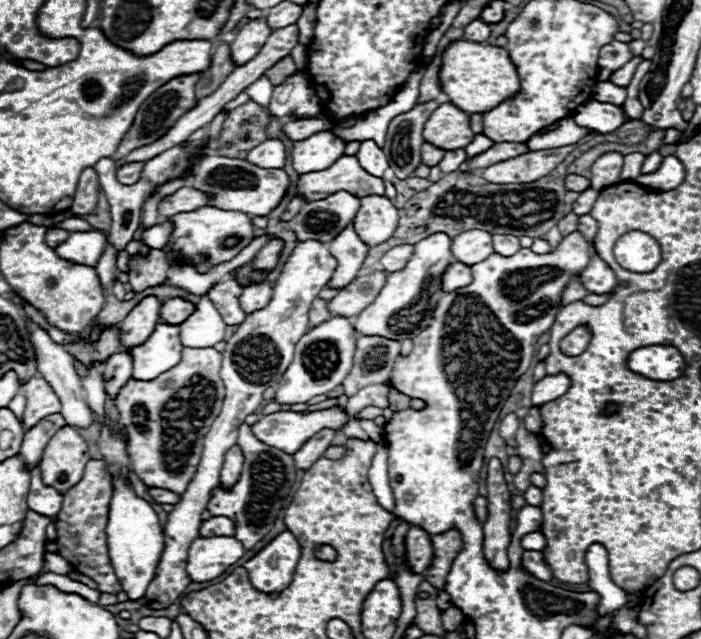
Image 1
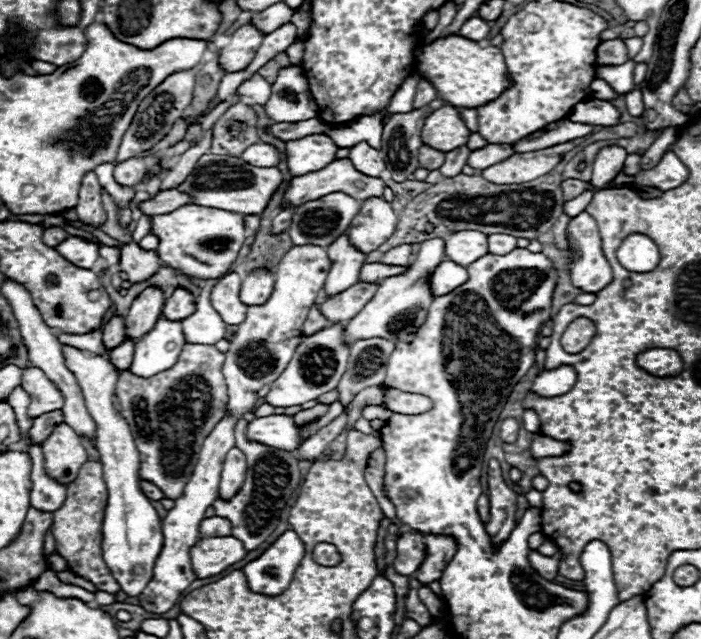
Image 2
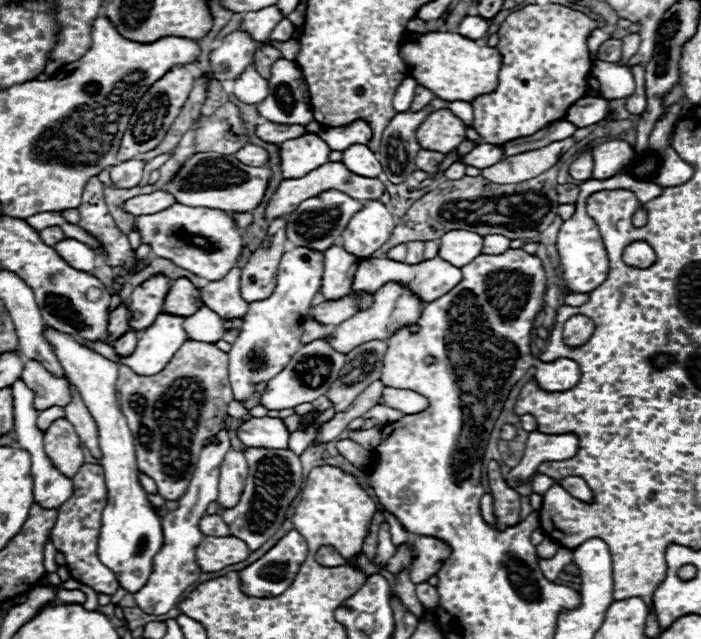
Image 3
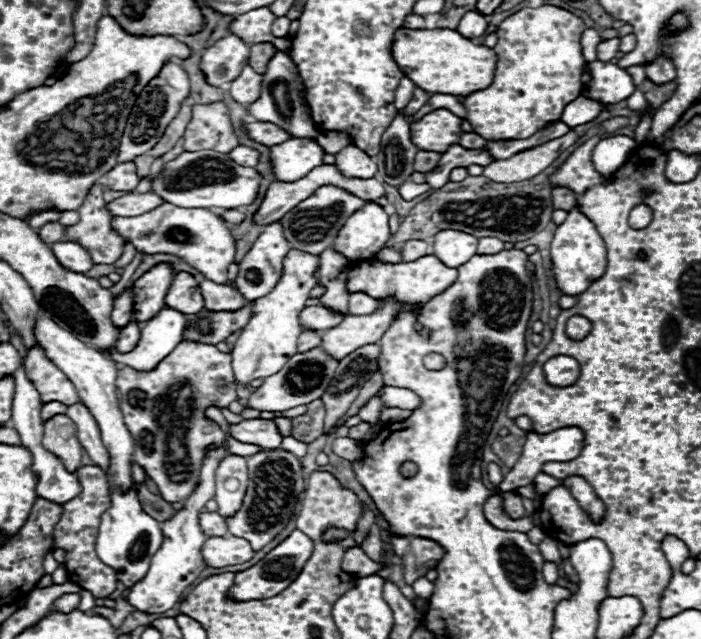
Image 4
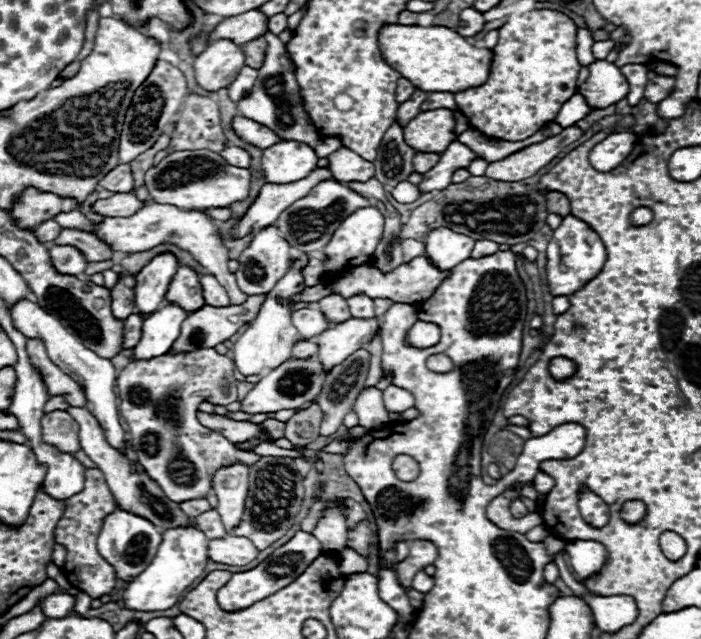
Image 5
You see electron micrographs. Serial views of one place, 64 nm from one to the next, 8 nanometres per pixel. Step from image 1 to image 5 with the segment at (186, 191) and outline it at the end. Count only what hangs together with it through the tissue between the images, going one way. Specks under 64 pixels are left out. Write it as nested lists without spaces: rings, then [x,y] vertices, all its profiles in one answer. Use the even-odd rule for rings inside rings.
[[[126,192],[126,194],[114,194],[112,198],[106,198],[106,200],[98,200],[94,208],[96,208],[96,212],[100,212],[100,214],[104,214],[104,216],[132,216],[134,212],[138,212],[138,208],[144,208],[144,206],[150,204],[150,202],[152,202],[152,200],[142,202],[142,200],[136,198],[136,194]]]

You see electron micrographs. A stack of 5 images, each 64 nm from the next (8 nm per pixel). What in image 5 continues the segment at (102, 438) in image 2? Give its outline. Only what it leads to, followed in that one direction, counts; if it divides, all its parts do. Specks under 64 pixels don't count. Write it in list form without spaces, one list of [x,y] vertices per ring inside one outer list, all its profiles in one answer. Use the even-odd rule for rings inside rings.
[[[30,300],[18,302],[10,310],[10,314],[12,314],[14,326],[20,332],[24,332],[26,338],[42,340],[48,358],[58,368],[62,368],[62,372],[66,372],[70,378],[74,378],[74,382],[82,384],[82,390],[84,390],[84,396],[86,396],[86,408],[102,424],[102,430],[106,432],[106,440],[110,440],[110,444],[114,444],[114,448],[118,448],[118,452],[124,454],[126,452],[126,442],[128,442],[128,432],[120,424],[120,414],[118,414],[118,404],[116,404],[118,396],[114,392],[114,388],[116,388],[116,370],[114,370],[112,362],[106,360],[106,358],[100,358],[96,352],[86,348],[78,336],[74,336],[68,328],[64,328],[58,320],[54,320],[54,316],[50,316],[48,312],[44,312],[38,304],[34,304]],[[118,506],[114,508],[114,512],[110,516],[106,516],[106,520],[102,524],[102,532],[98,534],[98,540],[96,540],[100,556],[116,570],[116,576],[124,582],[134,580],[134,576],[140,576],[148,568],[160,542],[162,542],[160,528],[154,528],[154,524],[150,524],[150,520],[146,520],[142,516],[134,516],[132,512],[120,510]]]

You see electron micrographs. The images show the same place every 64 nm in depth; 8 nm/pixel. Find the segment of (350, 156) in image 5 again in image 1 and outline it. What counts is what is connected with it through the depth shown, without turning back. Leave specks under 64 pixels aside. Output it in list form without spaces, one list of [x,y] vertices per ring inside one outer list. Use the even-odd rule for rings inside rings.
[[[374,140],[362,142],[362,146],[360,146],[356,156],[358,156],[362,168],[366,168],[366,172],[370,172],[372,176],[380,178],[380,176],[384,176],[386,168],[390,168],[386,154],[382,152],[382,148]]]

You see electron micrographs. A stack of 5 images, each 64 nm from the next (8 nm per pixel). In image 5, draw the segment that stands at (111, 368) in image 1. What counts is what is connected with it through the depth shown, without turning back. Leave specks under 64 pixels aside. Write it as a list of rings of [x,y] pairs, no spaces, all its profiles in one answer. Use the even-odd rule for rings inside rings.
[[[132,314],[124,320],[124,342],[122,348],[134,348],[142,336],[142,322],[144,316],[140,314]]]

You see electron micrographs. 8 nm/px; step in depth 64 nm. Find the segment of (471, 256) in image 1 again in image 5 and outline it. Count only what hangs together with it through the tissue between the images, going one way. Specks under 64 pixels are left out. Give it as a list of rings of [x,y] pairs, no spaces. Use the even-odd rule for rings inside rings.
[[[436,228],[426,236],[426,256],[438,268],[450,270],[470,258],[474,244],[476,240],[470,236],[462,236],[450,228]]]

